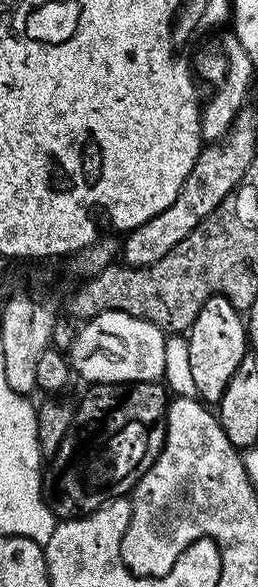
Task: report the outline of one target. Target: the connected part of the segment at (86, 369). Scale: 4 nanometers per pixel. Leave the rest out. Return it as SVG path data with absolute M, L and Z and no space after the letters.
M103 311L103 315L88 318L78 328L75 343L67 351L67 356L72 372L76 376L78 373L85 380L85 383L120 385L130 381L161 381L165 375L166 336L162 326L155 325L150 321L135 319L123 311Z

